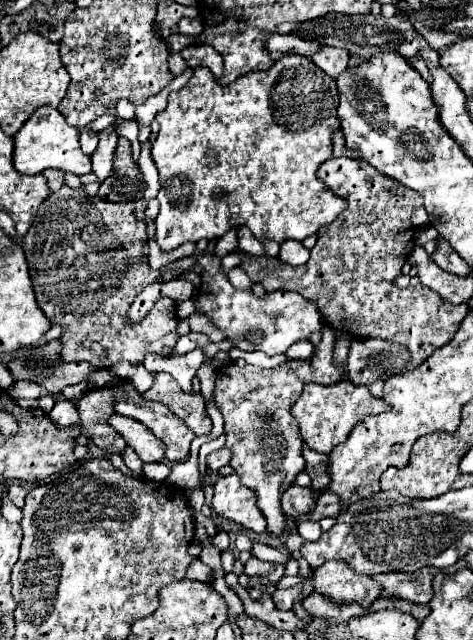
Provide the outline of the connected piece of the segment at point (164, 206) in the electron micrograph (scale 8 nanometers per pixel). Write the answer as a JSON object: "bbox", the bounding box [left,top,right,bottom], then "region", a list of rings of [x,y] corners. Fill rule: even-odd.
{"bbox":[153,54,347,252],"region":[[[291,54],[291,56],[283,56],[281,60],[277,60],[269,70],[255,70],[249,72],[241,78],[237,78],[235,82],[227,84],[227,86],[219,86],[213,78],[213,74],[207,68],[195,68],[191,80],[177,92],[169,94],[169,104],[163,112],[157,114],[157,122],[159,122],[159,132],[157,132],[157,140],[153,144],[153,160],[155,166],[159,170],[159,216],[155,220],[155,240],[161,246],[163,252],[173,252],[175,248],[179,248],[185,242],[193,242],[197,244],[199,240],[219,240],[225,232],[229,232],[231,228],[239,228],[239,226],[247,226],[253,236],[259,242],[265,240],[275,240],[275,242],[285,242],[285,240],[303,240],[307,236],[313,236],[321,226],[331,224],[345,208],[347,202],[339,196],[335,196],[331,190],[327,190],[327,186],[315,176],[317,168],[331,158],[331,136],[333,132],[339,128],[337,126],[337,102],[339,102],[339,92],[337,92],[337,82],[335,78],[327,76],[321,68],[317,68],[309,58],[299,56],[299,54]]]}

